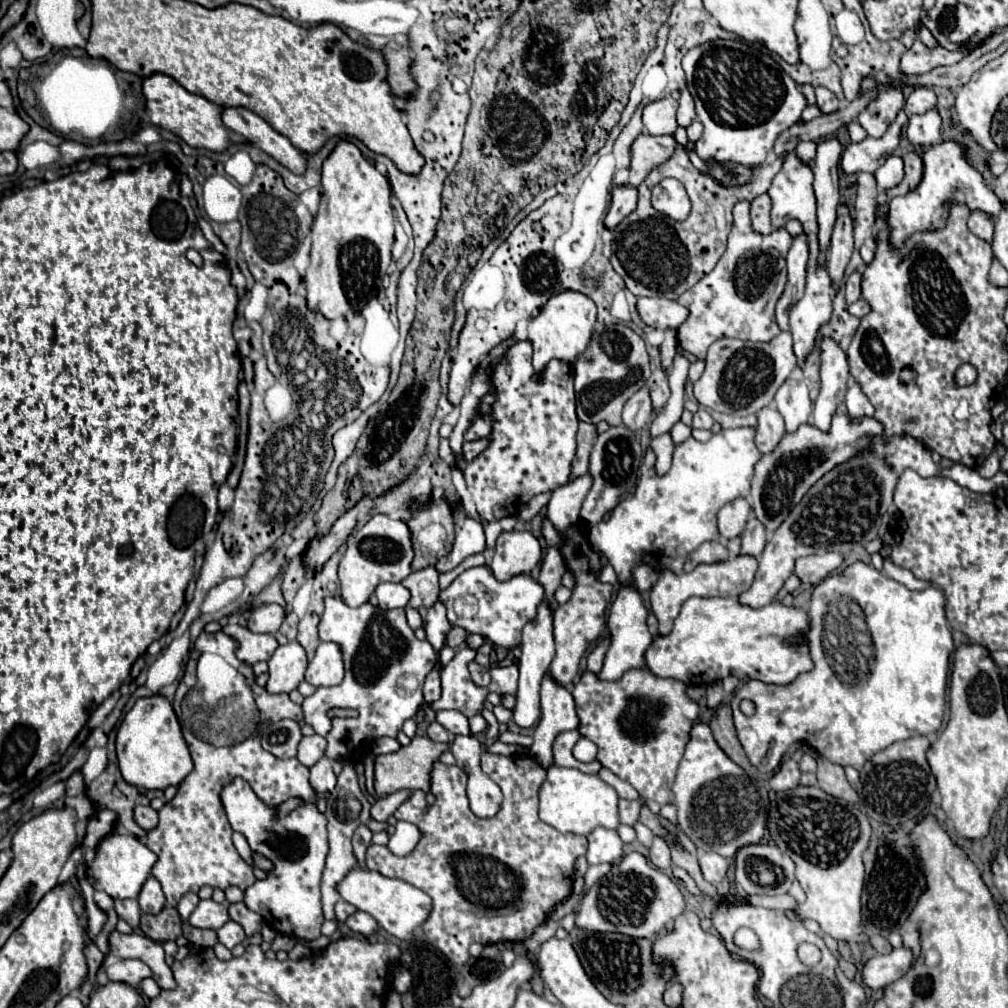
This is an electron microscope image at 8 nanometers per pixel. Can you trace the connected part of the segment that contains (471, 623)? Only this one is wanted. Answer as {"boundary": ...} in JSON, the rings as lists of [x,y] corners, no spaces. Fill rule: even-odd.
{"boundary":[[[486,565],[466,569],[450,583],[450,587],[442,589],[440,597],[438,597],[438,601],[448,611],[448,621],[452,625],[460,625],[468,633],[486,635],[494,645],[502,645],[508,649],[520,643],[520,631],[528,621],[532,621],[536,617],[536,609],[542,603],[542,599],[544,599],[544,587],[540,583],[536,583],[530,575],[516,575],[508,581],[496,581]],[[466,597],[476,599],[474,613],[456,611],[456,603]]]}

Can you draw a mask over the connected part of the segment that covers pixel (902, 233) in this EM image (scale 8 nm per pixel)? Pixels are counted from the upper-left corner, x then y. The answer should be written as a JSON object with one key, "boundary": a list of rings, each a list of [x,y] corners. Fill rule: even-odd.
{"boundary":[[[942,141],[930,145],[922,153],[924,161],[924,177],[920,185],[904,197],[894,197],[890,201],[888,225],[890,225],[890,241],[892,245],[902,245],[904,239],[916,231],[940,229],[946,225],[948,219],[948,205],[964,203],[970,209],[982,209],[996,219],[996,213],[1002,209],[1002,201],[996,197],[992,187],[986,183],[984,175],[968,163],[966,147],[958,141]]]}

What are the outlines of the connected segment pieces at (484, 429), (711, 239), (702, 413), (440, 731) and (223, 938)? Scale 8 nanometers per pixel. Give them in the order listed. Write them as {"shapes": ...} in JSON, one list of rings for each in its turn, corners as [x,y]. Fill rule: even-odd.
{"shapes":[[[[474,417],[474,421],[472,421],[472,425],[466,429],[466,433],[464,433],[464,439],[466,441],[474,441],[474,439],[482,439],[482,437],[488,437],[488,433],[490,433],[490,423],[486,423],[482,417]]],[[[676,145],[674,155],[666,161],[656,165],[648,177],[638,187],[638,207],[614,229],[612,241],[612,257],[610,263],[614,271],[624,279],[626,289],[632,291],[636,297],[666,297],[678,299],[684,291],[694,287],[704,275],[708,275],[720,257],[726,251],[726,237],[732,227],[732,207],[736,201],[748,199],[766,193],[774,175],[780,171],[782,157],[774,159],[760,167],[760,177],[752,181],[752,185],[744,187],[722,187],[714,183],[710,177],[702,175],[688,159],[688,153],[682,145]],[[666,177],[678,179],[692,201],[692,211],[684,221],[674,221],[664,213],[656,211],[650,203],[650,195],[656,183]]],[[[700,407],[700,409],[694,413],[692,427],[696,427],[696,429],[712,429],[712,425],[714,425],[712,415],[710,415],[704,407]]],[[[430,723],[430,727],[428,727],[428,737],[432,739],[432,741],[438,741],[438,743],[448,743],[450,741],[450,735],[448,735],[448,731],[440,725],[440,723]]],[[[232,919],[218,929],[218,941],[220,941],[222,945],[226,945],[228,949],[232,949],[234,945],[242,943],[244,939],[246,939],[244,929],[242,929],[236,921],[232,921]]]]}

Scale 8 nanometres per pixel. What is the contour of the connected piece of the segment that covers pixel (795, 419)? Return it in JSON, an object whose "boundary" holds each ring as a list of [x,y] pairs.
{"boundary":[[[786,379],[774,397],[776,409],[786,421],[786,431],[796,431],[808,421],[812,401],[808,397],[808,387],[802,379]]]}

